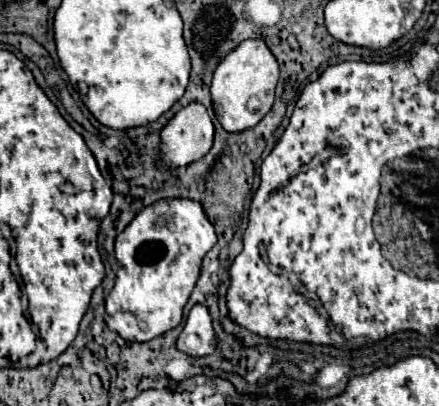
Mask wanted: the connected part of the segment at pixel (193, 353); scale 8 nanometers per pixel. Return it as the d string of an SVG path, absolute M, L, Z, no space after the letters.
M194 305L188 313L186 325L178 337L178 349L190 357L204 357L216 349L216 333L208 307Z

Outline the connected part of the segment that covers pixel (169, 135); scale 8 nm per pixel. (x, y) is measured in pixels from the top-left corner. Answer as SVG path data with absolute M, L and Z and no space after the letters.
M200 103L178 111L162 129L162 155L166 167L184 167L202 159L214 137L214 125Z

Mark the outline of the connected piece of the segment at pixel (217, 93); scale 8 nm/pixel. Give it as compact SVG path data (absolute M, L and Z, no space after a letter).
M262 39L242 41L222 63L216 67L210 93L214 115L228 133L238 133L254 127L272 109L274 89L278 83L278 61Z

